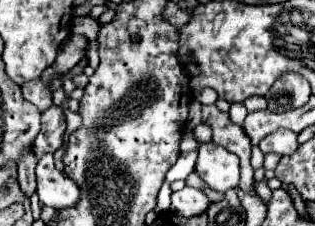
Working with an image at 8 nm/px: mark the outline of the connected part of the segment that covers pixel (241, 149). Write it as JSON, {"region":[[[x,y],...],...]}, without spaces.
{"region":[[[205,105],[203,107],[203,123],[209,123],[213,127],[213,141],[225,147],[227,151],[235,153],[241,159],[241,183],[239,187],[253,195],[259,197],[257,191],[253,189],[253,167],[251,167],[251,139],[245,133],[241,125],[235,125],[229,119],[229,113],[219,111],[215,105]]]}

